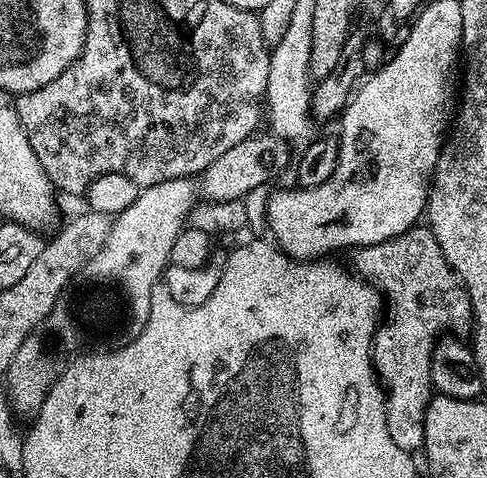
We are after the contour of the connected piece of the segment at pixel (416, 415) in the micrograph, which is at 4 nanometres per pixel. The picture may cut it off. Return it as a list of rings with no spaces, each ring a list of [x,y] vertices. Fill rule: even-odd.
[[[427,226],[411,228],[381,244],[365,244],[355,256],[355,275],[363,278],[373,288],[380,289],[386,301],[386,319],[372,337],[372,366],[386,389],[386,426],[390,430],[390,438],[394,438],[394,446],[416,454],[424,447],[424,415],[434,395],[432,349],[441,334],[464,334],[471,329],[470,298],[464,289],[463,280],[458,278],[450,262],[446,262],[442,246],[438,246],[438,238],[434,238],[432,229]]]

